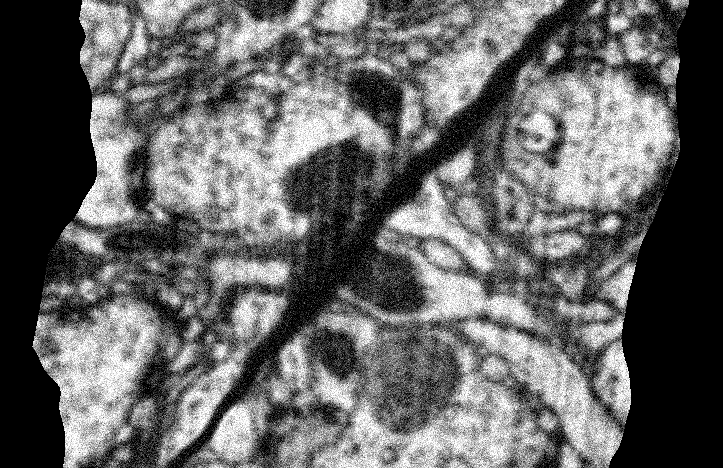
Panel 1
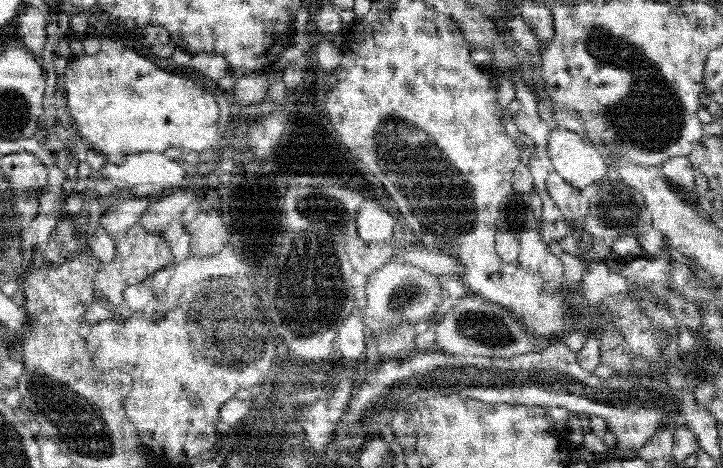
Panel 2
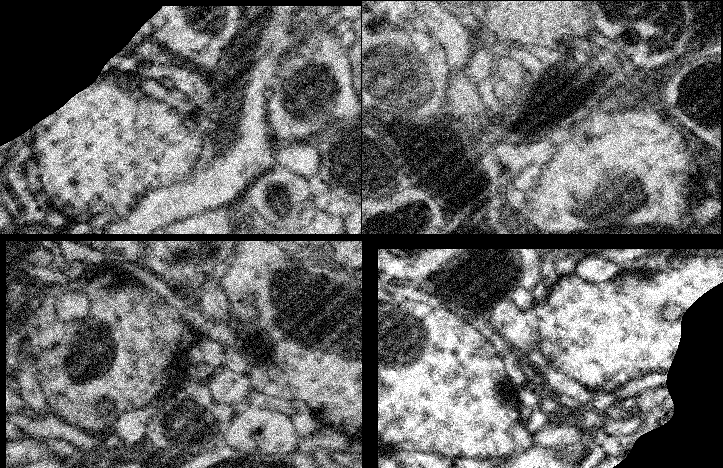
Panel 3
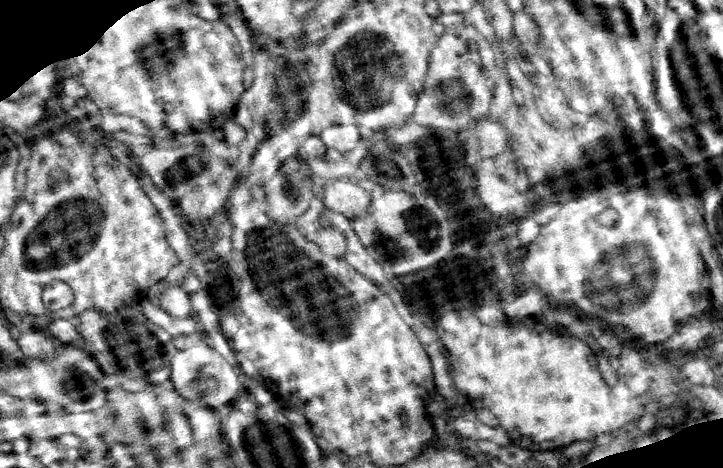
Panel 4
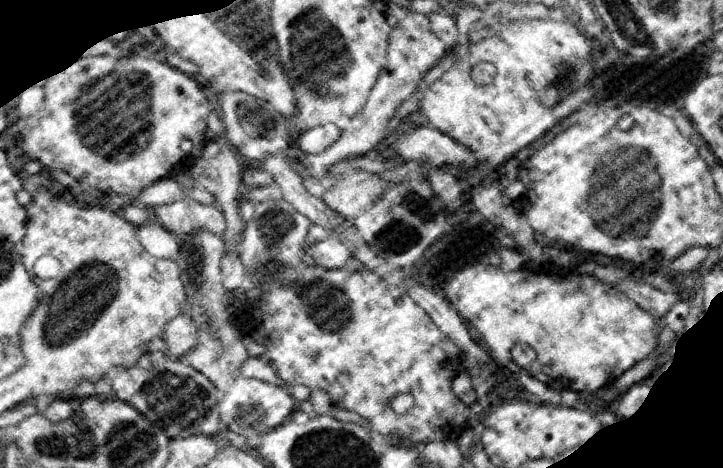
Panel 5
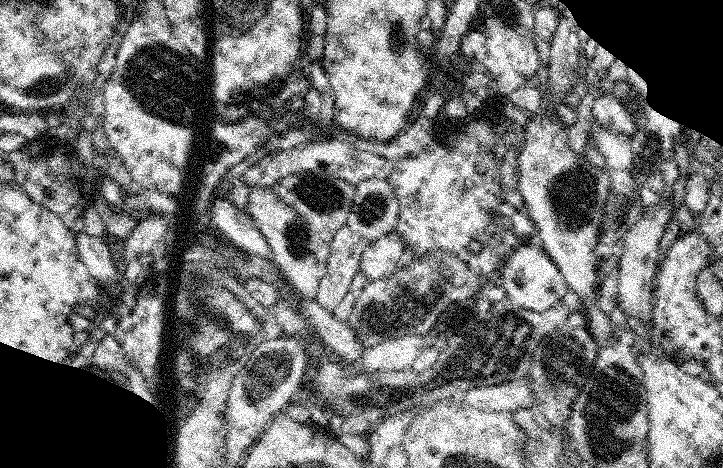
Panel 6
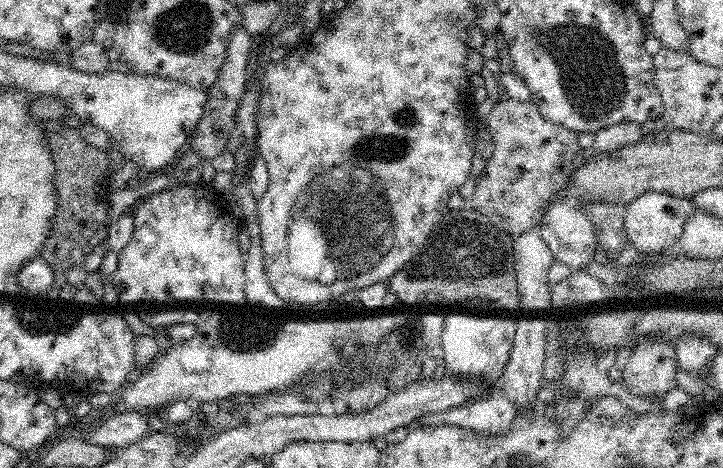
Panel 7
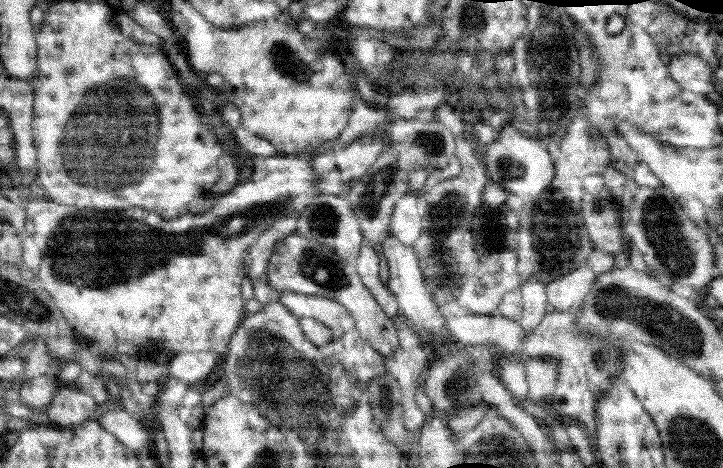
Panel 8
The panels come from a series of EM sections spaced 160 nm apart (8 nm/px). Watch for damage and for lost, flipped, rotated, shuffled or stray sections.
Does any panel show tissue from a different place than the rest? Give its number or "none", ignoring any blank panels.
7

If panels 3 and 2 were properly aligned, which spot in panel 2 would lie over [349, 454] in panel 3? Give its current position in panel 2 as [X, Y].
[513, 82]

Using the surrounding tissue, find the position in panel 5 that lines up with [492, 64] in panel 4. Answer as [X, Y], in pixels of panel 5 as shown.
[441, 35]

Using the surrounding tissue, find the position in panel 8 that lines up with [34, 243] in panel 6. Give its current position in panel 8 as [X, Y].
[90, 451]

